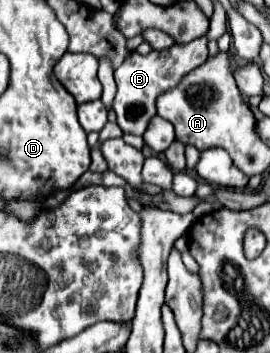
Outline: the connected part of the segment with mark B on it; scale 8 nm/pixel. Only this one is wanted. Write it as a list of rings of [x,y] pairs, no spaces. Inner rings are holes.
[[[199,37],[191,43],[175,43],[169,49],[163,51],[151,51],[147,55],[141,55],[137,51],[131,51],[127,59],[121,63],[121,67],[115,69],[115,83],[117,83],[117,95],[113,101],[113,109],[117,113],[117,125],[125,133],[143,135],[147,123],[157,115],[155,111],[155,99],[163,95],[163,91],[169,91],[181,79],[193,71],[195,67],[203,65],[207,61],[207,37]]]

